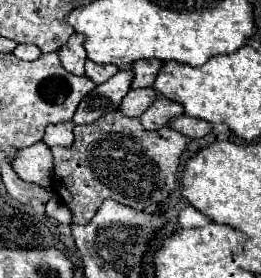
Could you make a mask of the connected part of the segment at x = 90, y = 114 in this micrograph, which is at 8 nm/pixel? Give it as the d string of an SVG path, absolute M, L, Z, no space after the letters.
M118 70L116 76L112 76L108 82L96 86L84 102L78 106L74 114L74 124L92 124L100 116L118 110L122 98L128 94L132 84L132 70Z

